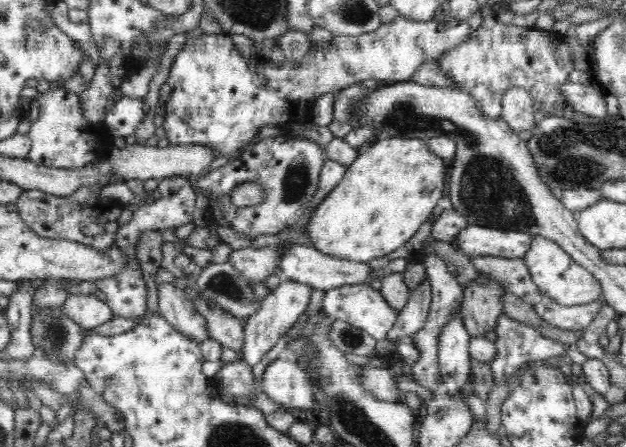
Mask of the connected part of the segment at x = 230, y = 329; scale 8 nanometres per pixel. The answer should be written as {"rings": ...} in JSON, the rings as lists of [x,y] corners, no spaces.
{"rings":[[[202,296],[194,299],[195,309],[205,316],[210,339],[219,341],[222,346],[228,347],[240,354],[245,343],[245,324],[231,313],[225,313],[223,309],[210,307]]]}

